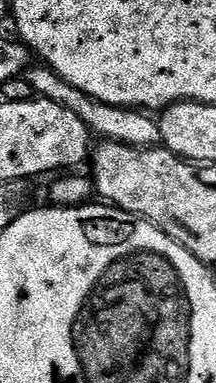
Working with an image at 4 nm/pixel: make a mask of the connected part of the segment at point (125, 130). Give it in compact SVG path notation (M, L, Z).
M45 65L31 66L30 70L26 72L24 79L30 84L35 96L72 109L82 121L92 128L93 134L95 136L102 135L98 137L101 137L103 140L124 143L133 147L156 147L162 143L158 119L155 116L150 116L153 114L147 113L145 110L108 105L104 101L88 97L88 93L68 85L68 81L61 79L53 69Z

